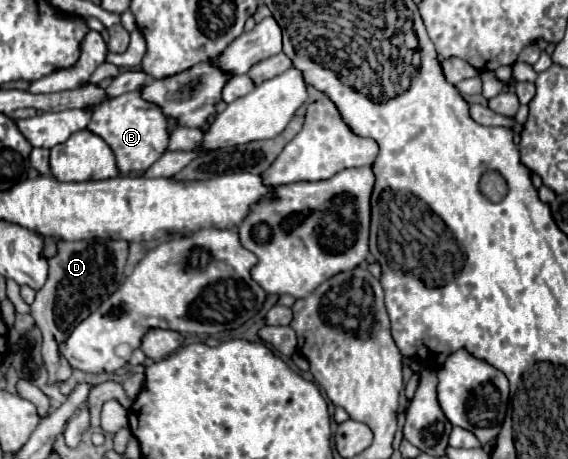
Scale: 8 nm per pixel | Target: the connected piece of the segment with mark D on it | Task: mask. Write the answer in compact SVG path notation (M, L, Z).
M79 240L79 242L59 242L59 252L49 260L49 276L45 286L37 292L31 304L31 316L43 334L43 362L49 370L51 382L67 380L73 370L71 364L59 354L59 346L67 340L67 334L83 322L93 310L99 308L125 280L123 268L127 260L125 240Z

